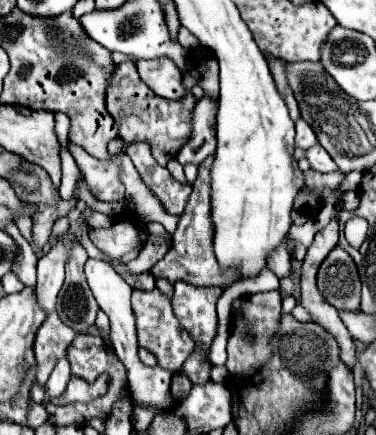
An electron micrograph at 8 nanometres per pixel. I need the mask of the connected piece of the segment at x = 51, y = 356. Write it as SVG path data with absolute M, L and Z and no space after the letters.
M56 313L48 315L42 327L38 329L36 341L34 341L34 353L36 353L36 381L44 385L48 381L56 361L66 353L66 347L76 337L74 329L68 329Z

